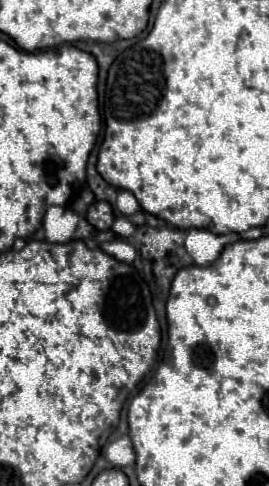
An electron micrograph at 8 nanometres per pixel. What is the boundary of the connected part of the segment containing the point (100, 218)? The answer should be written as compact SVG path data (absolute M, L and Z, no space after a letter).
M103 200L101 202L93 202L89 206L85 218L97 230L109 230L113 220L115 220L115 210L113 210L113 206L109 202L103 202Z

